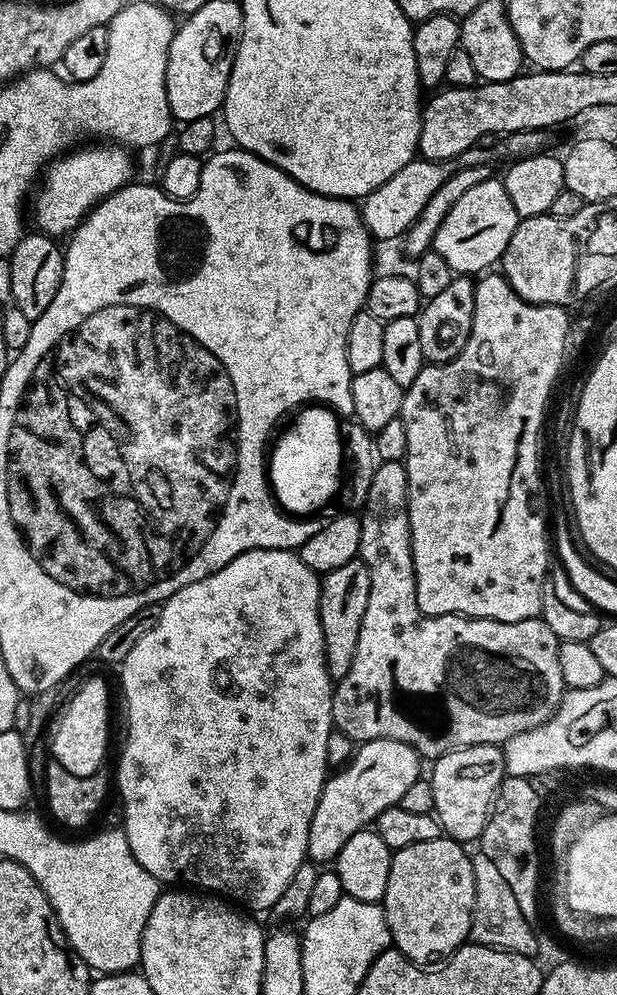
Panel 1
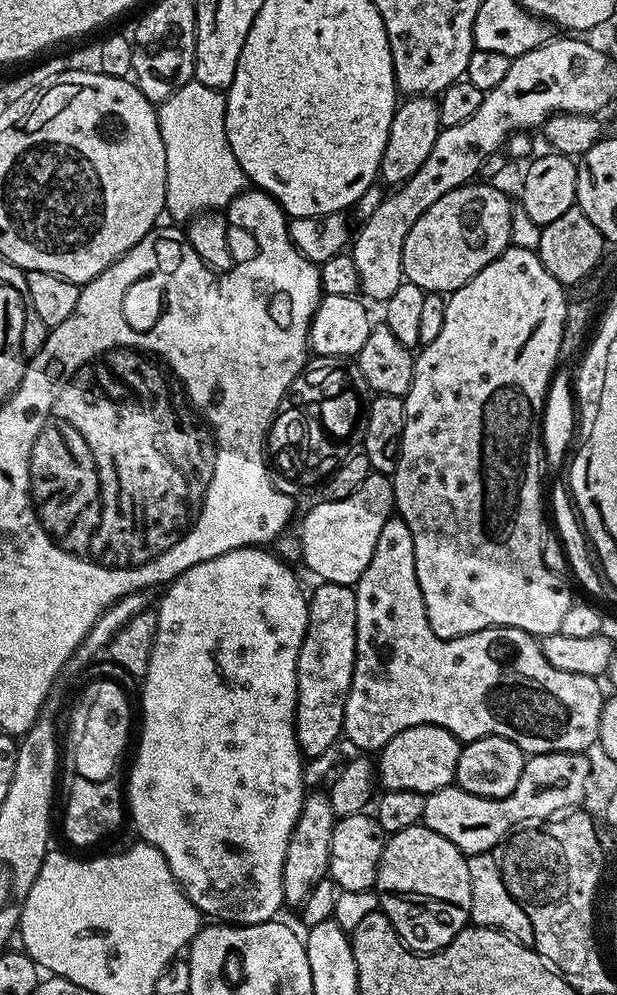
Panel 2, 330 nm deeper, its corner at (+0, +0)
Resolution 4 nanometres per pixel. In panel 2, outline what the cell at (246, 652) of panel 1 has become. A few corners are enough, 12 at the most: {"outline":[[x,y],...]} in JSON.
{"outline":[[260,546],[163,589],[130,824],[265,924],[304,805],[308,596]]}

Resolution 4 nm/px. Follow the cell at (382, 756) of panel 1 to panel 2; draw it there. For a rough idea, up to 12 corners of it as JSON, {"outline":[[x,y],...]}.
{"outline":[[427,724],[379,749],[379,783],[427,794],[456,779],[462,741]]}

